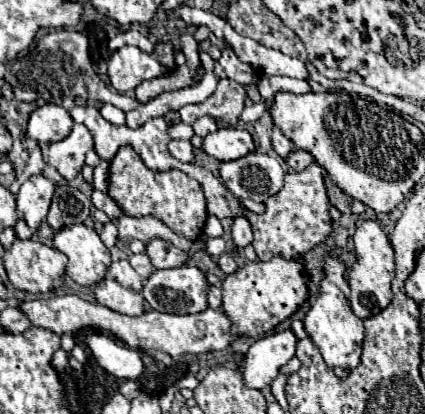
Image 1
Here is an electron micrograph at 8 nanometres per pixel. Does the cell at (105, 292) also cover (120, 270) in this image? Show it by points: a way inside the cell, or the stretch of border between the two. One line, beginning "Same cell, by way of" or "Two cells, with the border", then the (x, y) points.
Two cells, with the border (108, 275), (110, 277), (113, 277), (118, 283), (120, 283), (122, 287), (127, 287), (128, 289), (133, 289), (134, 291), (141, 292)

